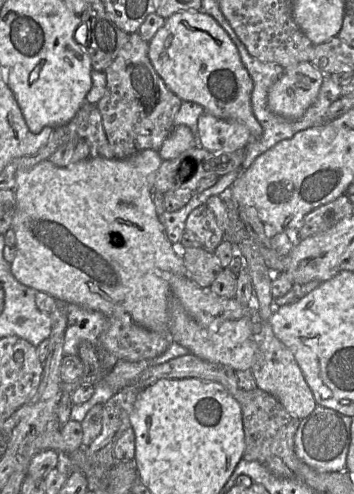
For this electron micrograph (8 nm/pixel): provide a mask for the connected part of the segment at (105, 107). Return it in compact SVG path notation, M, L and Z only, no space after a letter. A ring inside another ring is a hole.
M138 32L130 34L127 44L105 70L106 90L96 107L101 115L104 131L115 159L126 159L143 150L158 151L174 128L174 119L181 107L179 99L156 73L148 56L149 43Z

